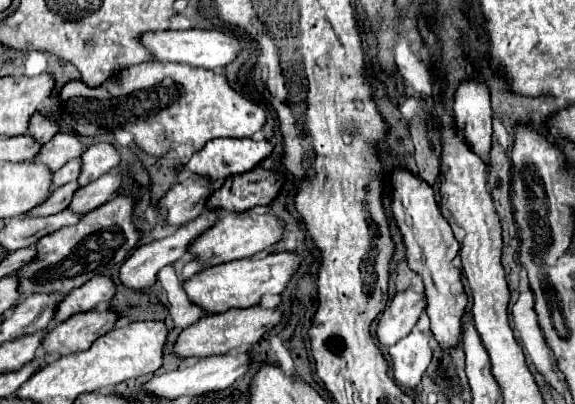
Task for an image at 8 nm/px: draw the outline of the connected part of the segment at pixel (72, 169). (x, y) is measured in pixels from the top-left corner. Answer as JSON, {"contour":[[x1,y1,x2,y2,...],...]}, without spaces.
{"contour":[[74,158,74,160,70,160,68,164,64,164,64,166,54,174,54,186,62,186,62,184,66,184,66,182,78,180,80,168,82,168,82,160,80,160,80,158]]}

